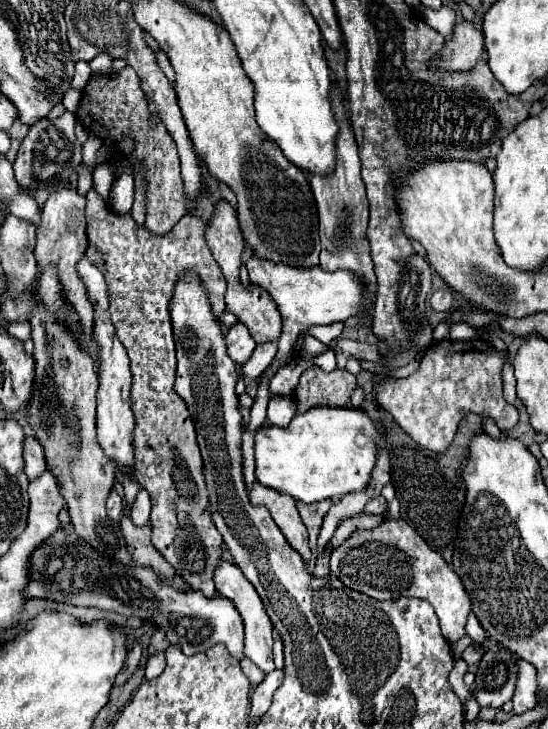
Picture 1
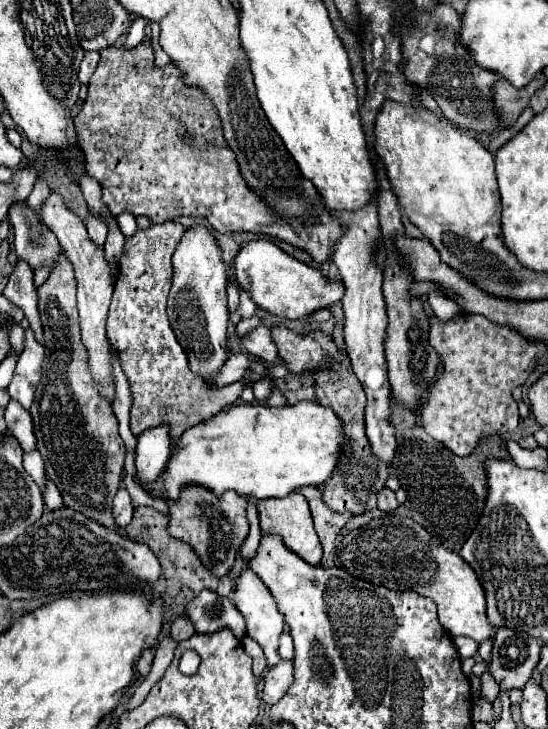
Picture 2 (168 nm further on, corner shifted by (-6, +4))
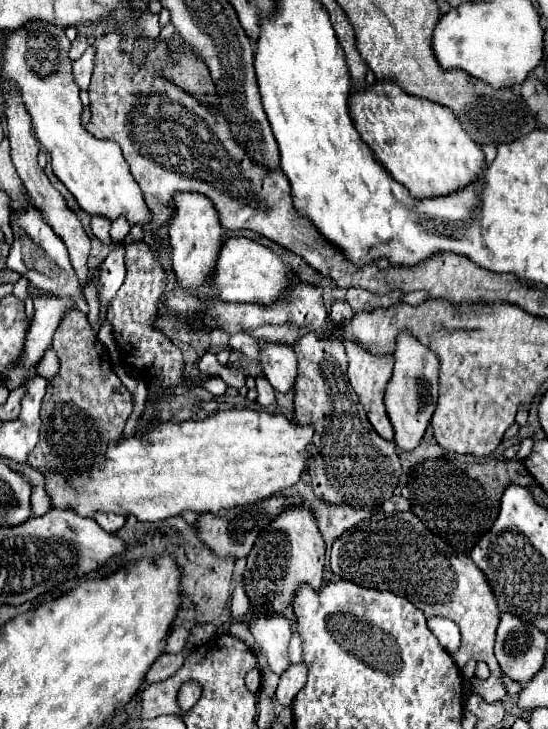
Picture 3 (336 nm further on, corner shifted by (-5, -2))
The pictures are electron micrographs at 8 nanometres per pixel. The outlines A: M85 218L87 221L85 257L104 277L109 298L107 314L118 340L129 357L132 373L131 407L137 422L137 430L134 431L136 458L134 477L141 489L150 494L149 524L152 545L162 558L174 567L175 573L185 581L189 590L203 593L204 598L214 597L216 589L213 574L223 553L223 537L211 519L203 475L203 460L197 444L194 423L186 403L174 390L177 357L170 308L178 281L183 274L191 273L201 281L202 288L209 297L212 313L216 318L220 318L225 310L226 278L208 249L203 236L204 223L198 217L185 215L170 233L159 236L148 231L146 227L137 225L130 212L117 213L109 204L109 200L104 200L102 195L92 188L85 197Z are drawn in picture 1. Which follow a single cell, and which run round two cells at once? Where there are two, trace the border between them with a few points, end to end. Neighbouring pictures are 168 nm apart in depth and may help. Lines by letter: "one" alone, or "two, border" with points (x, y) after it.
A: one

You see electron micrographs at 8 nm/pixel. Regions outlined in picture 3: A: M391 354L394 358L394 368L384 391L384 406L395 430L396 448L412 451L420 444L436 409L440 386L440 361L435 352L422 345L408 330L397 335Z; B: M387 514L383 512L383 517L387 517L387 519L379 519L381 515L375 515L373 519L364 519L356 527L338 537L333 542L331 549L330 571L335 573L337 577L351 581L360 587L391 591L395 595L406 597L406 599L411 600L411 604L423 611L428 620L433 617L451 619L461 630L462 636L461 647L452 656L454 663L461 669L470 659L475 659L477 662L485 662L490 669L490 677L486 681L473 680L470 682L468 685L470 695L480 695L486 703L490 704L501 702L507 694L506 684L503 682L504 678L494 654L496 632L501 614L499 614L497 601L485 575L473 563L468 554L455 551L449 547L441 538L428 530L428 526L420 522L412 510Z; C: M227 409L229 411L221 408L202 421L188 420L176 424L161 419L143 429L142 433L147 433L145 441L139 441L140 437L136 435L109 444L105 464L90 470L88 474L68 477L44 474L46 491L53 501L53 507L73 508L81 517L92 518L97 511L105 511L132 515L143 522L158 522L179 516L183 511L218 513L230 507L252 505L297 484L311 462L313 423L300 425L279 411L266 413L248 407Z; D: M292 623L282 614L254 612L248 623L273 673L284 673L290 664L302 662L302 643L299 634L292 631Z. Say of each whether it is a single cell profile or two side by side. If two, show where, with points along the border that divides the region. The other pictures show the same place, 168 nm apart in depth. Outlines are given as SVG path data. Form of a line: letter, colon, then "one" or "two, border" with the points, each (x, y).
A: one
B: one
C: one
D: two, border (293, 631), (287, 643), (290, 663)

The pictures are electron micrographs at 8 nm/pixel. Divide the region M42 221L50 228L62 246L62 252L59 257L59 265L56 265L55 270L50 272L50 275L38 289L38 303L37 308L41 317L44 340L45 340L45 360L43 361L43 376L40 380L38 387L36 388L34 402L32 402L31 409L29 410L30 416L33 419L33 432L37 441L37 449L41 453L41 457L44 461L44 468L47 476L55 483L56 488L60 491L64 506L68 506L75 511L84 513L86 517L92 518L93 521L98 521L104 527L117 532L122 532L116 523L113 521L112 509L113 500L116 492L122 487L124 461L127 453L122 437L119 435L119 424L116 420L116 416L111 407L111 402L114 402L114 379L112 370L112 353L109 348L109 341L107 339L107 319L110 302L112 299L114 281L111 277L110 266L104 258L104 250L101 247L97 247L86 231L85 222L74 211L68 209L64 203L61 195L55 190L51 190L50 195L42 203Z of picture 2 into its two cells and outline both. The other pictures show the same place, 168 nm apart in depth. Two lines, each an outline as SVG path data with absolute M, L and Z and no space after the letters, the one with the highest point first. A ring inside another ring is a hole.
M51 190L50 195L42 203L42 221L50 228L62 246L67 260L72 263L77 284L77 309L79 312L80 336L89 354L89 368L95 383L109 402L114 402L114 379L112 370L112 353L107 339L107 319L112 299L114 281L110 266L104 258L104 250L97 247L86 231L85 222L74 211L68 209L61 195Z
M61 252L59 257L59 265L56 265L45 283L37 289L37 294L37 308L45 340L43 376L36 388L34 402L29 410L33 419L37 449L44 461L47 476L60 491L64 506L84 513L86 517L98 521L112 531L122 532L113 521L112 509L116 492L122 487L127 448L119 435L119 424L112 410L111 402L108 398L104 398L103 394L100 394L89 368L88 350L80 336L74 269L64 252Z

